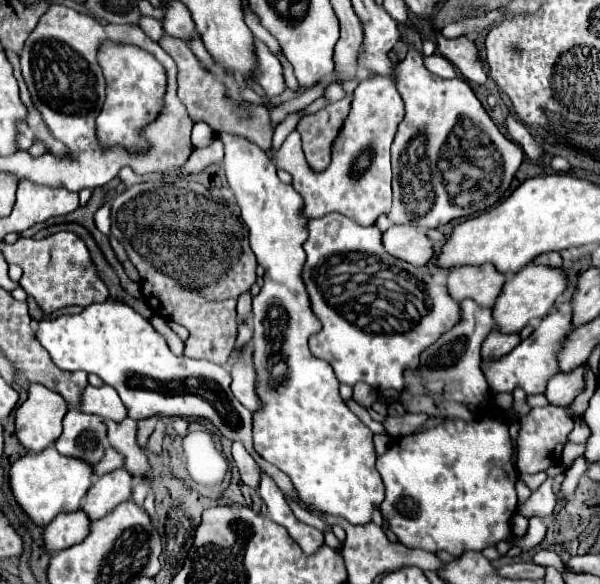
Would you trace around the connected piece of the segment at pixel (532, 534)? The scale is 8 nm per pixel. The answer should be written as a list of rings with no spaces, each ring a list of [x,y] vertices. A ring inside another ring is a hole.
[[[533,517],[529,520],[529,527],[526,533],[526,537],[518,539],[518,545],[522,549],[532,549],[536,545],[542,543],[544,535],[546,535],[547,528],[538,517]]]

